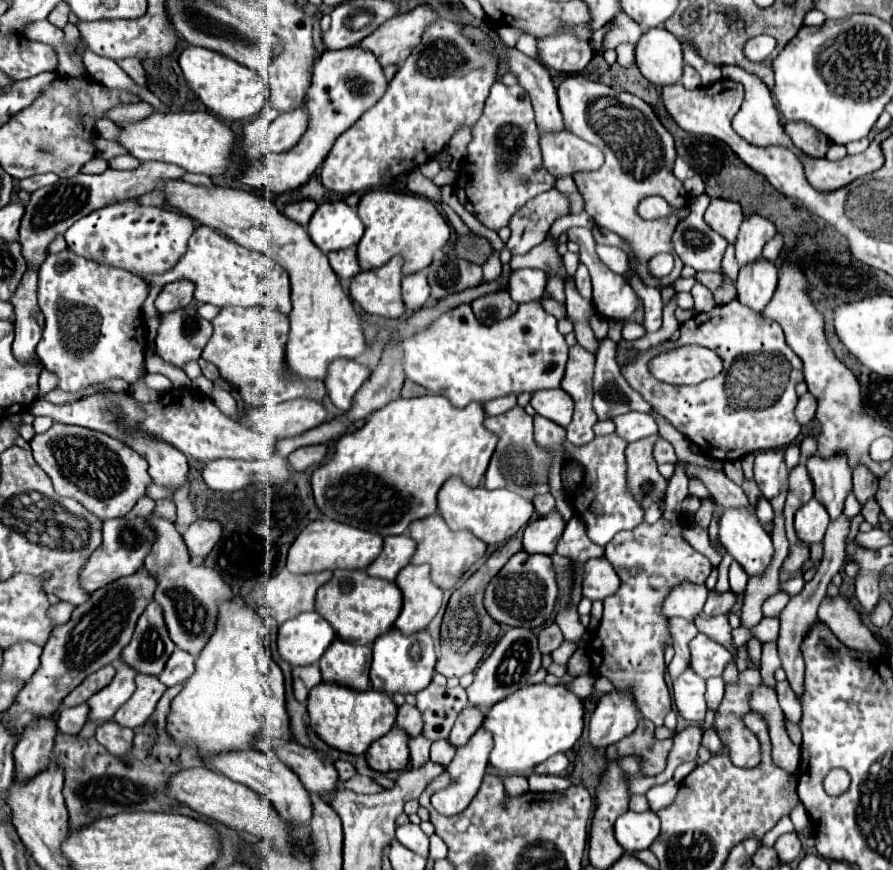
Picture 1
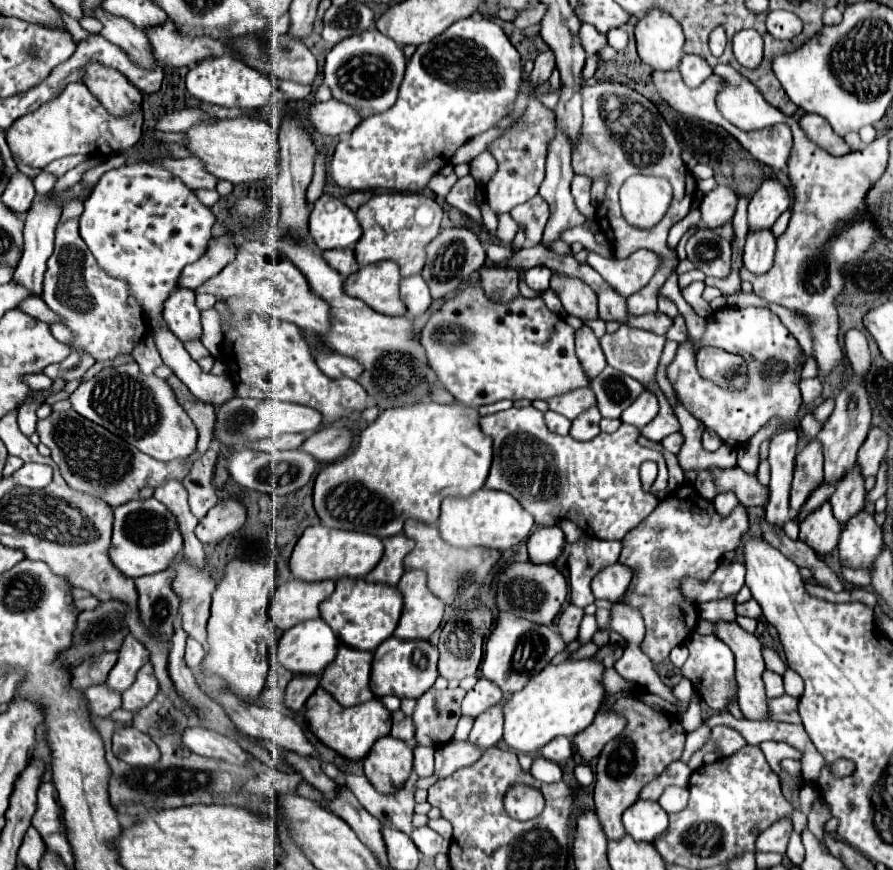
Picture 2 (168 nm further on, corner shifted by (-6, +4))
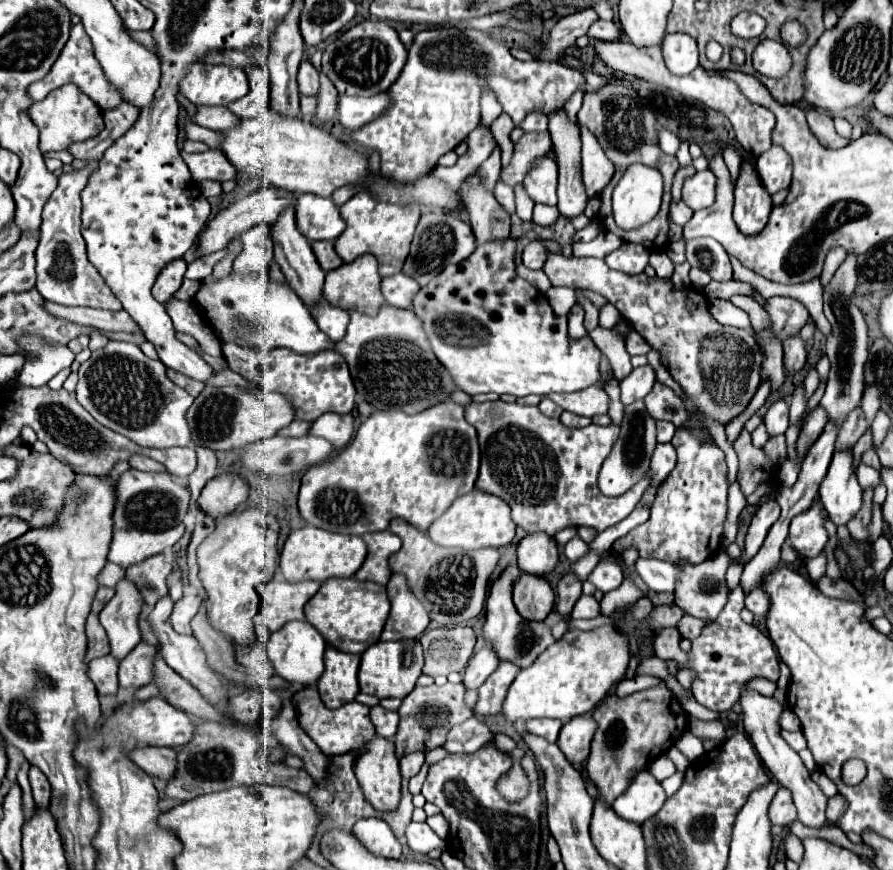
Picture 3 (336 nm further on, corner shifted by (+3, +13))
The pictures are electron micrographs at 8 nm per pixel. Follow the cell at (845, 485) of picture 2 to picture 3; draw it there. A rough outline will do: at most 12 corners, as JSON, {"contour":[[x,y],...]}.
{"contour":[[857,408],[843,422],[835,450],[851,450],[867,420]]}

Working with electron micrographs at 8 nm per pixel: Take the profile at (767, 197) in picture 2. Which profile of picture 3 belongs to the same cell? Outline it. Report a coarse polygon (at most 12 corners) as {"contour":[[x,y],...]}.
{"contour":[[771,146],[759,156],[759,180],[769,194],[789,188],[791,158]]}

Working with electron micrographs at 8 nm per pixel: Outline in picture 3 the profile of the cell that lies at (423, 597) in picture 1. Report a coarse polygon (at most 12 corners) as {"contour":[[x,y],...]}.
{"contour":[[391,574],[381,640],[419,638],[429,614],[403,574]]}

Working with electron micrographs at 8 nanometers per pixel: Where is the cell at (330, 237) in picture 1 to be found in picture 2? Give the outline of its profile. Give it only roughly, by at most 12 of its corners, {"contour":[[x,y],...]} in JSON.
{"contour":[[326,193],[308,227],[320,251],[350,247],[362,235],[354,211]]}

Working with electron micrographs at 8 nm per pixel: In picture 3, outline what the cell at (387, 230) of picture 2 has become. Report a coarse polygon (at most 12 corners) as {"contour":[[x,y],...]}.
{"contour":[[357,192],[339,210],[341,260],[377,256],[381,276],[401,272],[421,216]]}

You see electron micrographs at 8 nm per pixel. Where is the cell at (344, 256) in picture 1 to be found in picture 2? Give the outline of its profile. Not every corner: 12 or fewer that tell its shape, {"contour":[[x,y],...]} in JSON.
{"contour":[[332,249],[322,253],[324,261],[342,277],[360,267],[354,249]]}

